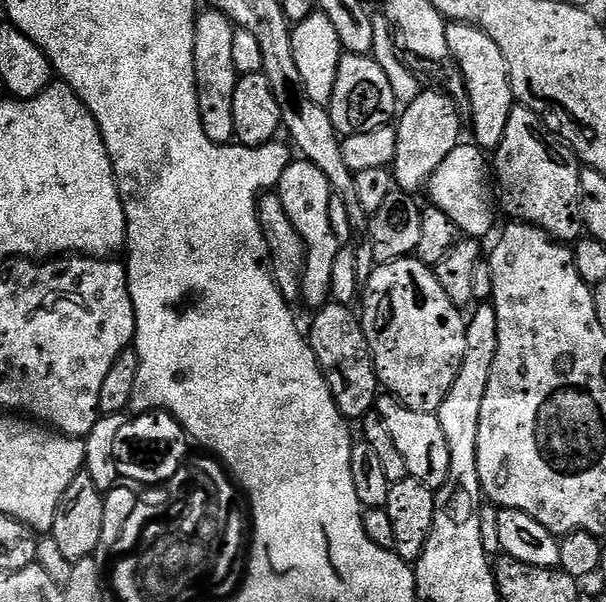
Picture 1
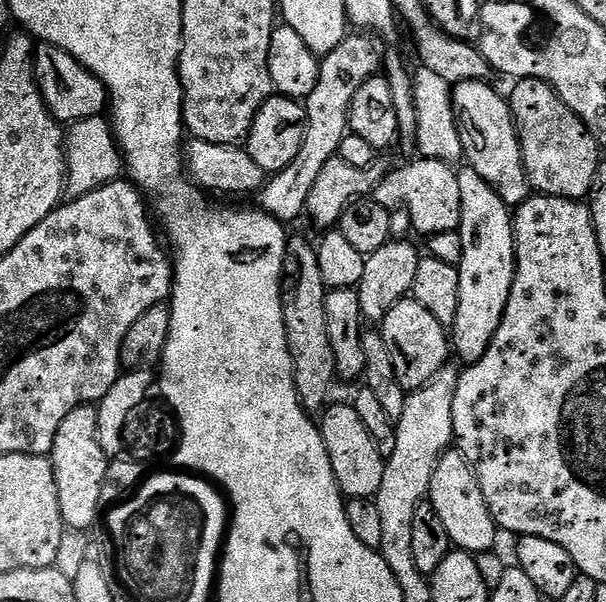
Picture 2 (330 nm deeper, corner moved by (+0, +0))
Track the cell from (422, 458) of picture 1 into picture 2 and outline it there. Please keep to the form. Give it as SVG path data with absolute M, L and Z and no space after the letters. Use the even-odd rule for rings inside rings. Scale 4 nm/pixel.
M449 450L441 456L434 476L430 478L426 500L434 506L434 510L438 510L438 518L442 518L442 526L446 526L449 541L459 551L477 554L493 551L497 547L496 523L486 506L486 498L482 498L482 490L472 473L472 467L459 450Z

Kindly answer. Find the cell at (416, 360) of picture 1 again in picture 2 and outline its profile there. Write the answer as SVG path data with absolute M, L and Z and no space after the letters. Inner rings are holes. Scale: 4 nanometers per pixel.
M399 300L390 310L390 314L386 314L382 322L382 331L386 346L390 346L390 362L394 362L394 374L398 374L398 382L406 390L415 390L423 384L430 383L434 374L438 374L438 370L449 363L450 336L445 325L440 324L438 318L434 318L434 314L430 314L430 310L425 310L416 300Z

